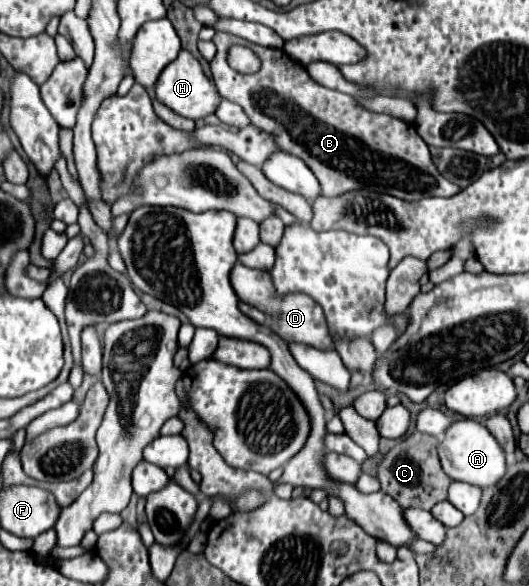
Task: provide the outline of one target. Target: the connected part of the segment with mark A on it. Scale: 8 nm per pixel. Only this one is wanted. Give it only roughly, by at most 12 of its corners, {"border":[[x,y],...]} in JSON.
{"border":[[474,419],[438,447],[444,473],[484,489],[506,475],[504,449]]}

